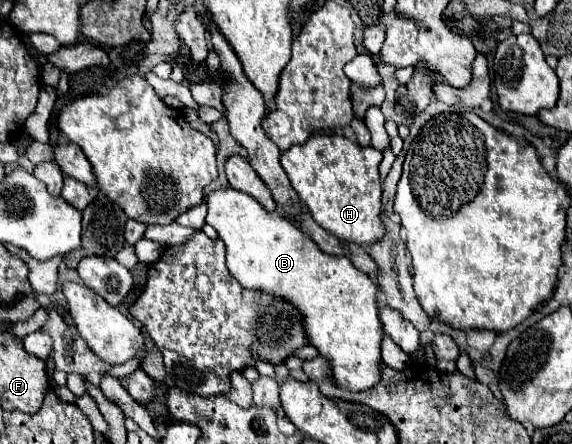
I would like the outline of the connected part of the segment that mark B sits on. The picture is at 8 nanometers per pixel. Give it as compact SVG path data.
M218 189L206 197L208 215L206 223L218 231L218 237L226 245L226 267L234 279L246 289L258 289L284 303L290 303L302 317L302 327L308 345L318 349L318 355L328 361L330 375L336 387L346 391L372 389L382 379L382 321L378 311L378 285L362 271L358 271L350 259L324 253L308 235L304 235L284 215L268 213L250 195L236 189Z

